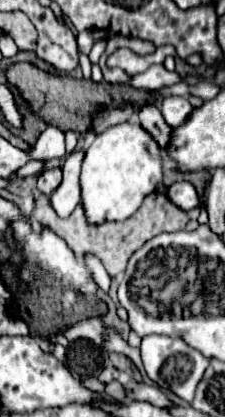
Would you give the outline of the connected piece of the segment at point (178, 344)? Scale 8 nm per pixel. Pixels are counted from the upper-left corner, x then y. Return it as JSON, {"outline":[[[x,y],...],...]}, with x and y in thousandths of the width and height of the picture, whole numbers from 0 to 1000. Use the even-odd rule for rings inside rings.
{"outline":[[[733,803],[636,808],[627,861],[636,861],[636,880],[662,899],[662,909],[689,914],[733,938],[751,928],[751,938],[769,938],[804,957],[849,957],[867,947],[876,918],[893,914],[893,904],[929,875],[929,861],[902,856],[884,842],[858,842],[858,832],[840,832],[813,813],[760,813]]]}

